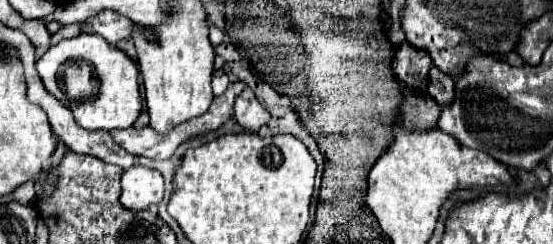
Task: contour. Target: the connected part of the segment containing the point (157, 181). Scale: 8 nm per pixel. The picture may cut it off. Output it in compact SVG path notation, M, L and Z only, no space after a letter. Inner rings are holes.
M133 165L129 169L123 171L121 175L121 205L125 209L133 209L133 211L147 211L149 205L153 203L159 203L163 199L163 177L157 169L149 169L149 167L143 167L143 165Z

